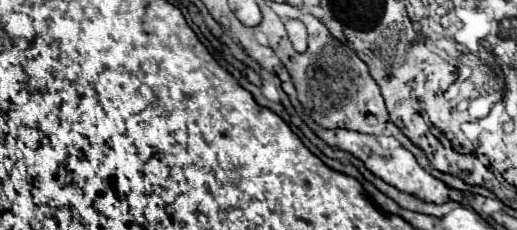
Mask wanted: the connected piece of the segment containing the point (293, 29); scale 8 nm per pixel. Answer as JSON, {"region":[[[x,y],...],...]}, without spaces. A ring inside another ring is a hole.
{"region":[[[287,20],[285,30],[289,34],[293,48],[297,52],[305,52],[307,50],[307,28],[305,28],[305,24],[299,22],[299,20]]]}

